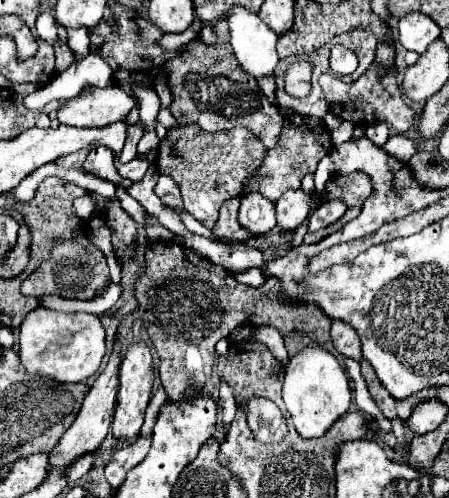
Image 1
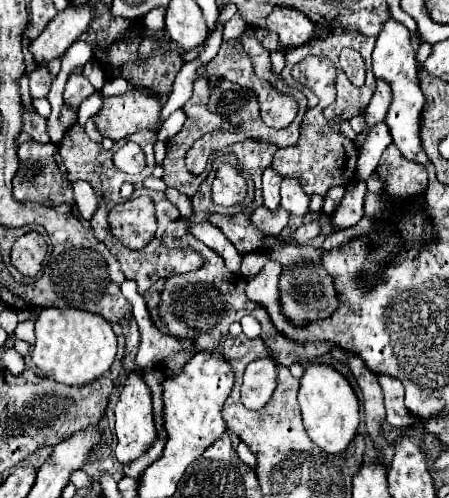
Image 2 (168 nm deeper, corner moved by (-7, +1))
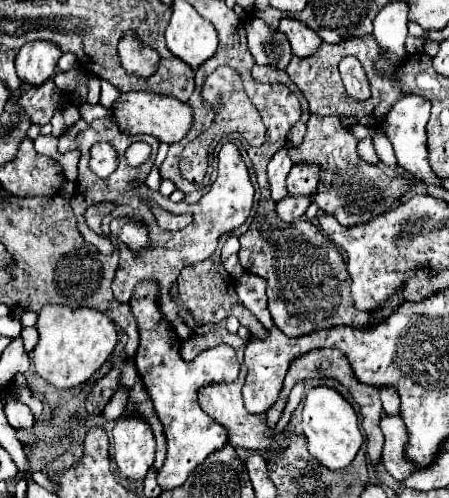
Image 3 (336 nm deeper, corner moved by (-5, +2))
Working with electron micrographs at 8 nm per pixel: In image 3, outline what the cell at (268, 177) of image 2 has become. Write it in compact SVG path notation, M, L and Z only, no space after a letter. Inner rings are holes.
M282 147L268 163L268 181L272 189L270 197L274 201L280 201L288 195L286 193L286 173L290 173L290 169L292 169L292 161L288 157L288 147Z

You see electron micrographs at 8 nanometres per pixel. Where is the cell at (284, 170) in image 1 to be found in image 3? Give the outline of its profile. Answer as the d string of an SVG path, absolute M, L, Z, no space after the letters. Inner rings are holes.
M312 115L308 121L308 133L300 147L290 147L288 155L294 163L316 163L322 167L322 177L316 191L316 205L336 217L344 227L360 225L390 211L390 205L402 199L408 191L408 181L402 177L386 177L378 167L358 159L358 139L346 131L338 117Z

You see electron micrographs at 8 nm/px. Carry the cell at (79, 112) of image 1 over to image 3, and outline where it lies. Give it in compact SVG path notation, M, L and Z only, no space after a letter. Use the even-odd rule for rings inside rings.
M130 91L130 93L122 93L120 99L116 101L116 105L112 107L112 113L120 125L120 129L124 133L130 135L154 135L164 143L176 143L182 137L186 137L186 131L190 131L192 121L192 109L188 103L182 103L174 97L166 97L166 95L156 95L156 93L144 93L144 91Z

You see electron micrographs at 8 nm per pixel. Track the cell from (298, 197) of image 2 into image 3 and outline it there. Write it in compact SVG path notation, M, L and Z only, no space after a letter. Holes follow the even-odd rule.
M296 163L292 167L292 171L288 173L288 179L286 179L288 193L292 197L312 195L316 191L318 179L320 179L318 165L302 165L302 163Z

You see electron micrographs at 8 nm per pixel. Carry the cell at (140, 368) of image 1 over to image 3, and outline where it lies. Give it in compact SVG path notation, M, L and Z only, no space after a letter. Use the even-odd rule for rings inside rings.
M122 415L114 425L114 461L130 481L142 481L154 463L156 443L150 425L138 415Z

